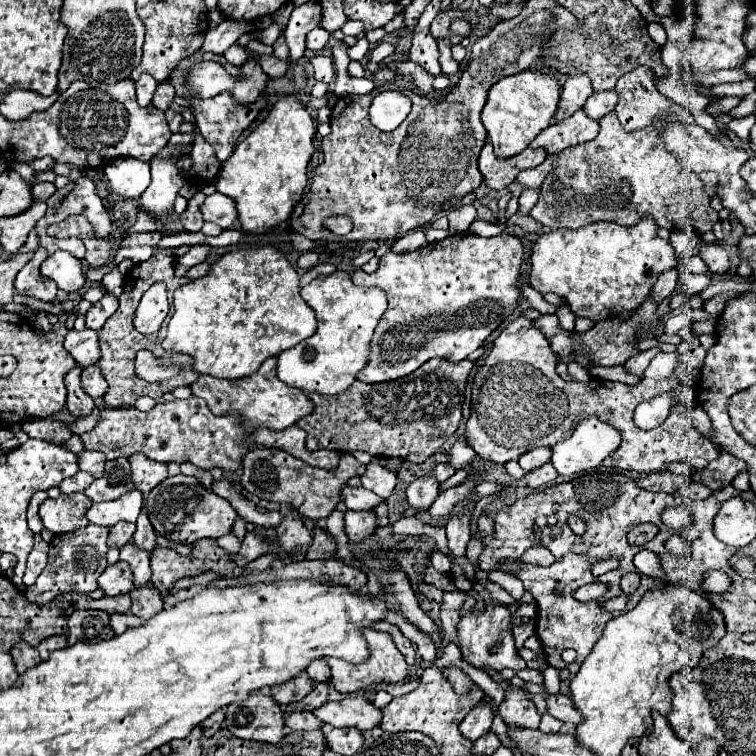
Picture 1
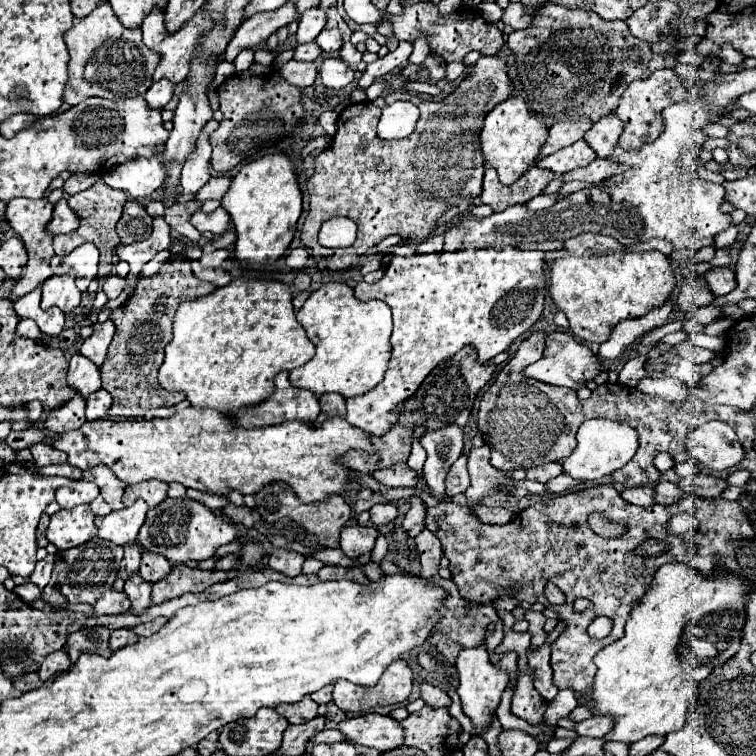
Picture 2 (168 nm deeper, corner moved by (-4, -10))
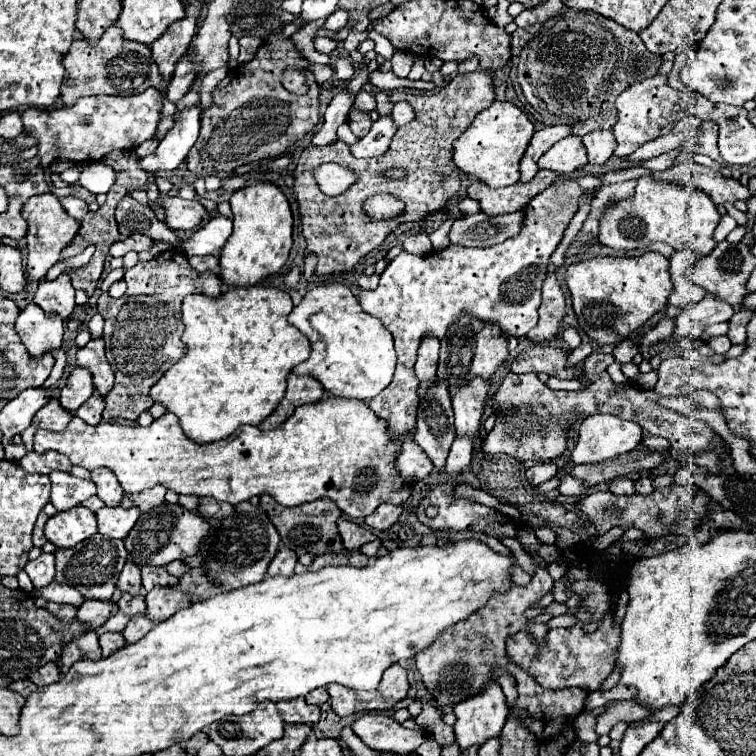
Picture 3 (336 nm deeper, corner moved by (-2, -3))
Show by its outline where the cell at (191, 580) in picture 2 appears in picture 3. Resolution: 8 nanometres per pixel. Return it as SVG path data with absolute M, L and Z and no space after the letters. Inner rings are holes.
M167 585L167 587L155 587L147 593L147 615L153 621L165 621L175 611L191 605L191 595L185 593L179 585Z

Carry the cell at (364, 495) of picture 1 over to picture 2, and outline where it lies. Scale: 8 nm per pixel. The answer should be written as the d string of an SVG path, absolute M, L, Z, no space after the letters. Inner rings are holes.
M375 504L371 510L371 522L373 526L383 526L383 524L389 524L397 518L397 506L395 504Z

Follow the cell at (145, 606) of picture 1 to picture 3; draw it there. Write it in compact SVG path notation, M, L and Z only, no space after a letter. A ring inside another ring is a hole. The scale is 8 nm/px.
M135 615L135 617L131 617L131 621L127 623L127 627L125 627L125 631L123 631L123 637L127 639L127 643L135 643L135 641L139 641L141 637L145 637L145 635L153 629L153 625L155 625L155 621L149 619L147 615Z

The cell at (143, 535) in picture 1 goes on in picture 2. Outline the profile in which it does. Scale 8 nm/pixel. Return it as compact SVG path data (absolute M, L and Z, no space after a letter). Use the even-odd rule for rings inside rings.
M153 552L143 554L139 574L141 574L141 578L145 578L145 582L159 582L169 572L171 572L171 564L165 560L165 556L153 554Z

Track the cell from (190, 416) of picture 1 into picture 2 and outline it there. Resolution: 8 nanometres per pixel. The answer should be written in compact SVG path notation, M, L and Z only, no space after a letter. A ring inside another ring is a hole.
M185 408L177 410L169 418L159 420L95 420L85 422L79 430L61 432L59 436L53 436L51 442L57 450L63 450L67 454L67 464L89 470L99 464L109 466L119 480L125 484L137 484L143 480L161 480L161 482L179 482L185 488L195 488L209 494L227 496L231 490L247 494L257 494L263 486L271 482L285 482L289 484L301 502L323 502L325 498L333 494L343 494L353 488L353 482L349 480L349 470L339 462L339 458L349 450L363 450L373 452L371 436L367 436L365 430L349 424L345 418L327 418L321 426L311 426L299 420L289 420L279 426L265 426L265 428L241 428L233 426L231 420L217 412L217 410L197 410L197 408Z

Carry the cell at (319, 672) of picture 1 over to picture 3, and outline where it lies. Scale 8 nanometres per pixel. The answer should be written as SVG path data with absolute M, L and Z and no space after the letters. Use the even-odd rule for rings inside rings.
M317 687L317 689L313 689L305 699L307 699L309 703L313 703L313 705L321 707L321 705L325 705L325 703L329 701L329 693L327 693L327 689L325 689L325 687Z

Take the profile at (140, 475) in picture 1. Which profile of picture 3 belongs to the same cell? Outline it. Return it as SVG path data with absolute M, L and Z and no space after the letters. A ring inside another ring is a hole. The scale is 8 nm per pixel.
M155 485L147 491L141 491L141 493L125 493L123 495L123 501L121 505L123 507L131 507L131 505L137 505L141 511L149 511L151 507L157 507L165 501L165 487L163 485Z

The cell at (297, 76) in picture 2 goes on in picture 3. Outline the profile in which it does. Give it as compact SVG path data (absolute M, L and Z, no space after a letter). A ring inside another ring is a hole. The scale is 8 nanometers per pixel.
M309 63L309 65L307 65L307 71L311 71L311 73L315 75L317 83L325 83L325 81L329 81L329 79L331 79L331 75L333 75L331 65L317 65L317 63Z

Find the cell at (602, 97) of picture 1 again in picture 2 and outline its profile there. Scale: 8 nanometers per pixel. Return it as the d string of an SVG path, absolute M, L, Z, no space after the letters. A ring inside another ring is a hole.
M609 114L595 122L591 130L585 134L585 142L595 150L597 158L609 158L619 142L623 130L623 122L617 118L617 114Z

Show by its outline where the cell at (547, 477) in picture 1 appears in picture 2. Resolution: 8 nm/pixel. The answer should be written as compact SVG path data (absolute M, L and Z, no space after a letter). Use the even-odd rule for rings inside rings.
M559 474L557 478L553 478L547 486L549 486L549 492L555 492L555 494L561 494L561 492L565 492L565 490L571 490L571 488L575 488L575 486L579 486L579 484L583 484L581 480L573 480L569 474Z

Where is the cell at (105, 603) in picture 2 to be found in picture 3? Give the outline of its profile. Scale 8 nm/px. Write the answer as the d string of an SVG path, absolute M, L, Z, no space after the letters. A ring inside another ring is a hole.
M87 599L79 609L77 609L77 619L83 623L91 623L89 629L101 627L111 615L119 611L117 603L113 601L101 601L101 599Z

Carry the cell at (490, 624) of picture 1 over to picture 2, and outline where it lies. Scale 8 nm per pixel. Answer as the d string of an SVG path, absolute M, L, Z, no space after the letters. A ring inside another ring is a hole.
M485 646L465 648L457 658L457 672L459 672L457 694L461 698L465 716L471 718L471 722L473 722L473 734L471 736L481 736L487 730L487 724L491 724L491 720L495 718L495 710L497 710L501 694L509 682L509 676L507 676L507 672L499 670L489 660L489 652Z

